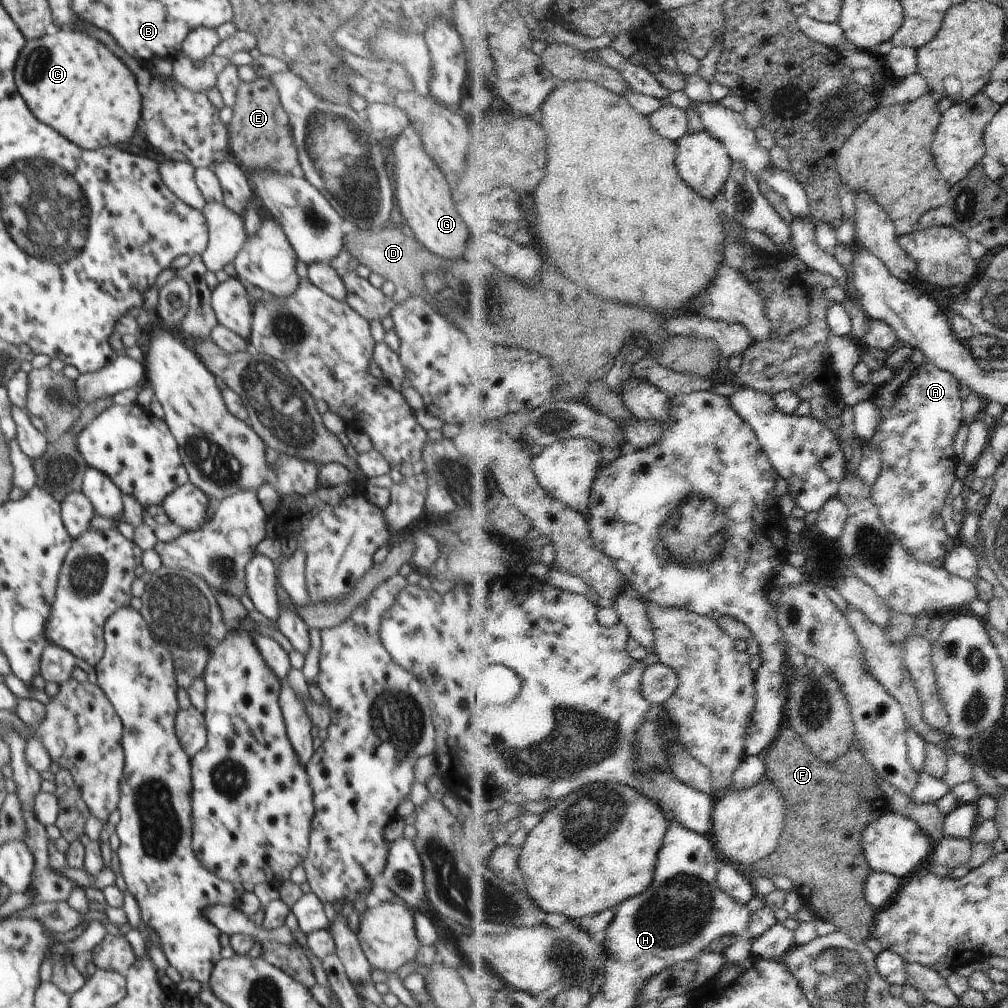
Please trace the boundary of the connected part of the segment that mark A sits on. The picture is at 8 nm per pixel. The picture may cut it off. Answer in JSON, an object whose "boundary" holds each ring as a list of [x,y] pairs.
{"boundary":[[[914,360],[904,363],[894,371],[893,379],[883,384],[878,392],[875,404],[881,411],[883,422],[877,436],[870,442],[883,457],[883,472],[873,487],[875,504],[881,509],[881,515],[887,526],[898,536],[903,546],[919,562],[930,563],[937,558],[946,558],[956,547],[954,538],[946,534],[942,510],[946,494],[950,492],[956,479],[956,454],[952,444],[962,422],[962,400],[958,380],[950,372],[940,370],[929,361],[916,365]]]}

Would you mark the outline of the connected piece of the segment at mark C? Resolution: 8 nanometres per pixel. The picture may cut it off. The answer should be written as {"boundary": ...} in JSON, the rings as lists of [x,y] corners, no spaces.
{"boundary":[[[64,26],[52,36],[43,35],[34,41],[26,41],[16,60],[13,76],[18,93],[32,115],[82,149],[118,146],[131,140],[134,131],[141,126],[143,92],[138,92],[136,77],[104,44],[74,28]]]}

